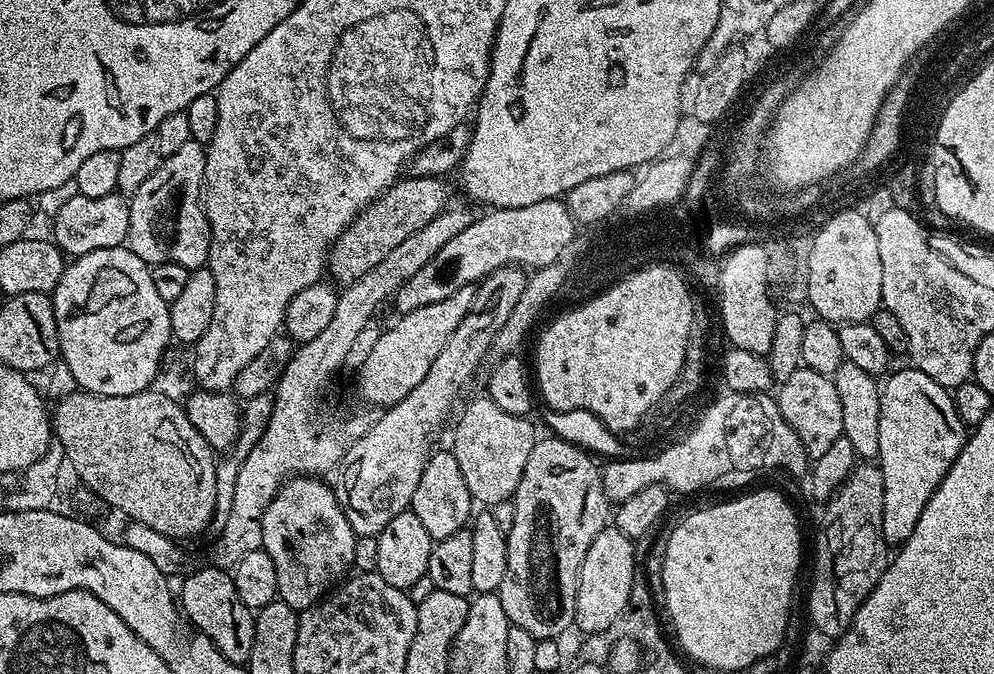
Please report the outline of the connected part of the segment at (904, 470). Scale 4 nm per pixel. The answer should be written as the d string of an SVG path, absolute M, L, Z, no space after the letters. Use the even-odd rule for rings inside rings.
M915 366L907 367L893 371L880 390L878 463L886 490L886 502L882 502L882 534L892 546L903 544L914 534L926 502L930 502L969 438L962 418L958 418L958 410L954 410L952 392Z

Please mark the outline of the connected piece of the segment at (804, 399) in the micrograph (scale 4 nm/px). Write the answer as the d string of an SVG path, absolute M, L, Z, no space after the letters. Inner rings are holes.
M801 366L798 370L794 370L794 374L790 374L790 378L783 380L779 388L778 403L782 418L790 422L790 430L798 434L809 457L815 458L826 454L827 448L833 442L838 442L838 438L844 434L842 401L838 399L835 379L826 374L818 374L818 370Z

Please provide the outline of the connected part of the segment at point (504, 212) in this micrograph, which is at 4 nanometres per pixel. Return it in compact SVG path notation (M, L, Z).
M560 198L534 202L530 206L496 206L485 212L488 212L485 216L477 215L475 222L466 226L458 238L450 238L450 242L446 242L446 246L442 246L442 250L438 250L438 254L434 254L434 258L422 266L422 270L417 270L412 277L406 278L406 282L402 282L394 297L397 313L422 310L422 306L430 306L430 302L442 302L442 298L450 298L454 290L462 286L475 286L499 268L519 266L525 270L535 270L550 266L550 262L554 262L554 258L558 258L562 249L578 234L577 222L570 214L567 203Z

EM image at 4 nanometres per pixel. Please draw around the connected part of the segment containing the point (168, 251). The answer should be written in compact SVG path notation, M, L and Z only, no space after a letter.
M190 139L176 153L161 159L158 170L130 197L130 230L126 247L148 265L178 262L188 269L203 268L210 254L210 226L202 203L206 166L205 145Z

